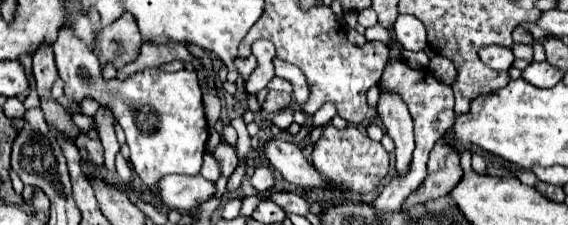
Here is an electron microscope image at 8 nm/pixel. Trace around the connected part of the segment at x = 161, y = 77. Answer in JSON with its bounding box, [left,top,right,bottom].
[54,30,208,188]

